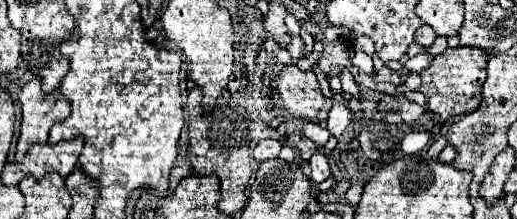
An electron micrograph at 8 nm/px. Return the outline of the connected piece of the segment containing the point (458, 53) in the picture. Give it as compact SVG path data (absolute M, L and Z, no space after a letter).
M474 47L446 49L444 53L436 55L432 63L420 73L422 77L420 93L426 95L428 109L444 121L448 117L472 113L482 101L482 83L486 79L486 65L488 65L488 53L476 51Z

